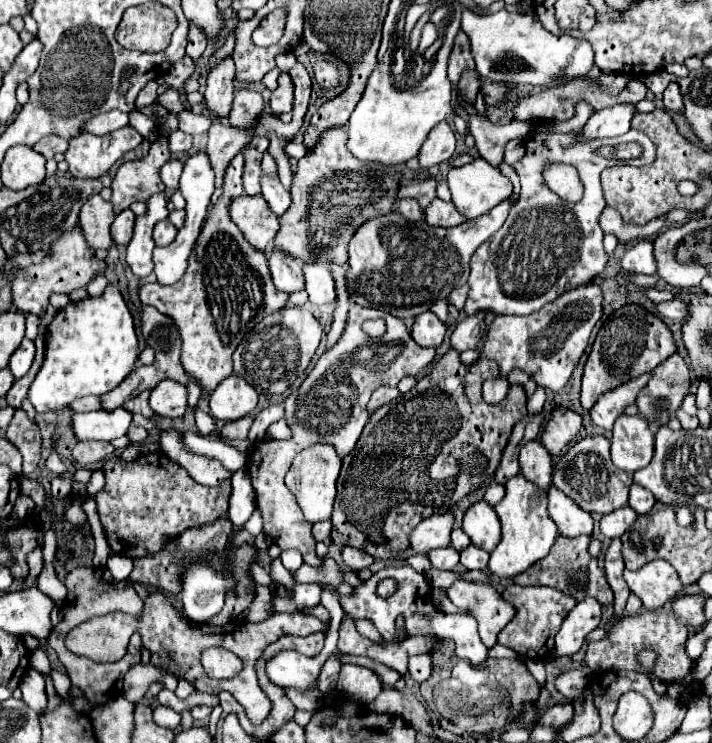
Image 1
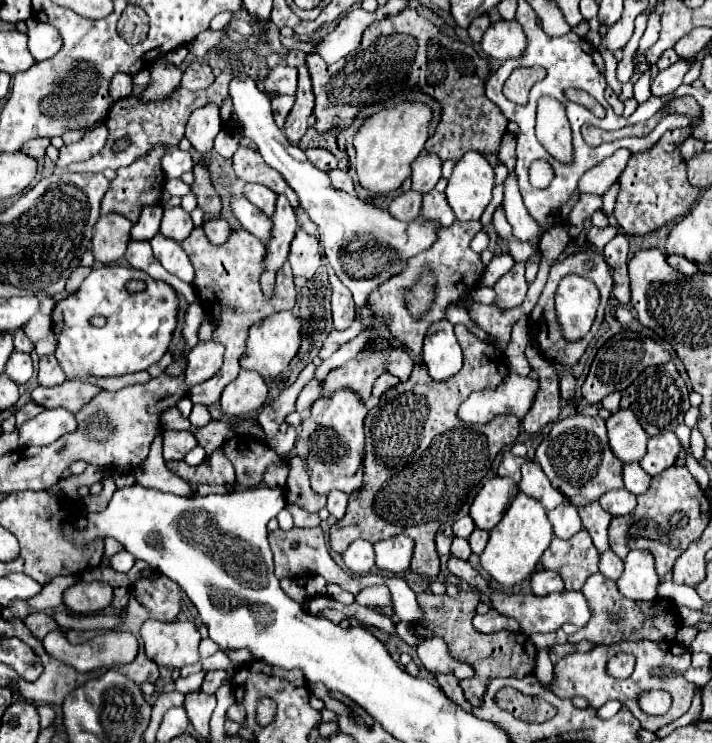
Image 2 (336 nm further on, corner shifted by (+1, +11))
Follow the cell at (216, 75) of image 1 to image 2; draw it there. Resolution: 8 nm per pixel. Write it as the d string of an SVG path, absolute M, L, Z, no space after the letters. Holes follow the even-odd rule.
M206 104L204 108L198 108L196 112L192 112L186 124L186 138L200 154L206 154L212 150L214 138L220 132L220 128L222 128L222 122L220 122L216 104Z

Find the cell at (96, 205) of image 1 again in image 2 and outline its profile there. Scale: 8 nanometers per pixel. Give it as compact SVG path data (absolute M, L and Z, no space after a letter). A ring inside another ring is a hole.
M116 212L102 214L96 222L92 250L94 258L102 264L112 264L120 260L126 252L126 242L130 240L132 222L124 216L116 216Z

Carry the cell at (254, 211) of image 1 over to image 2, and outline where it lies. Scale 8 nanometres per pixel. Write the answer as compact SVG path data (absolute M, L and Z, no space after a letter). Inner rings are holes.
M246 184L244 186L244 198L250 200L256 208L260 208L266 216L274 214L274 204L276 204L276 194L262 186L262 184Z

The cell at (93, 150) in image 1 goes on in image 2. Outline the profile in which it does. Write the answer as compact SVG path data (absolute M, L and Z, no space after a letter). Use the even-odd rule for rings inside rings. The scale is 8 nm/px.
M104 124L88 128L82 140L60 148L60 158L58 158L56 166L66 168L72 162L82 162L82 160L92 158L96 152L100 152L104 148L106 138L108 138L108 128Z

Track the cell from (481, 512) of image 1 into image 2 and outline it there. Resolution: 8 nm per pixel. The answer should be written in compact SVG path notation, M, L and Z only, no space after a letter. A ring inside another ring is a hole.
M494 476L488 480L470 506L470 518L474 520L476 528L492 530L502 520L508 504L516 494L518 486L512 478Z

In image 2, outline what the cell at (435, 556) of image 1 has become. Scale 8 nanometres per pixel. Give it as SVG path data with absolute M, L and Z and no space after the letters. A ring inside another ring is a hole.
M454 536L454 540L452 540L452 556L460 558L460 560L468 560L468 556L470 556L470 544L468 544L466 538L456 538Z

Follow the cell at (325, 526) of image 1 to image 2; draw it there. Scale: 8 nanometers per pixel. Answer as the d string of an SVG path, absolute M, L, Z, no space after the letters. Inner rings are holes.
M334 490L334 492L328 494L328 504L326 504L326 508L328 508L328 512L330 512L334 518L340 520L340 518L344 516L346 504L348 504L348 496L346 496L344 492Z

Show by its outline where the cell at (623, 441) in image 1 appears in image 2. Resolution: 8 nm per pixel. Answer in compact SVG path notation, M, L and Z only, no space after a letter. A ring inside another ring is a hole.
M628 410L614 412L606 420L606 426L608 426L610 448L618 460L626 464L626 462L636 462L644 456L648 434L632 412Z

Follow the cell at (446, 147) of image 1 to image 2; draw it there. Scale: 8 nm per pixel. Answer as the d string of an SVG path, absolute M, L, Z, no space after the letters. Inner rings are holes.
M422 152L412 164L412 190L422 194L430 192L442 176L442 160L436 160L432 152Z

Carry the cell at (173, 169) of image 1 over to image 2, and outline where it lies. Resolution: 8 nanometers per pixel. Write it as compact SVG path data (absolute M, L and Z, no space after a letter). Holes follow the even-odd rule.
M168 178L168 180L164 182L164 188L166 188L172 196L178 196L178 198L182 198L184 194L190 192L190 186L184 184L180 178Z

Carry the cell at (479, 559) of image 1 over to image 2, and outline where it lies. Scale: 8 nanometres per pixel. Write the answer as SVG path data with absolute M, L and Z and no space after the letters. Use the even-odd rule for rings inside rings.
M476 528L476 530L470 534L468 542L470 542L470 548L472 548L474 554L482 554L482 550L486 548L486 542L488 542L488 532Z

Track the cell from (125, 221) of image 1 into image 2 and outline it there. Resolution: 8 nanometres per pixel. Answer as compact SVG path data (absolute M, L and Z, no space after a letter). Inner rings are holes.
M144 206L140 212L140 220L132 226L130 236L134 240L150 240L158 234L160 228L160 218L162 218L162 206Z

